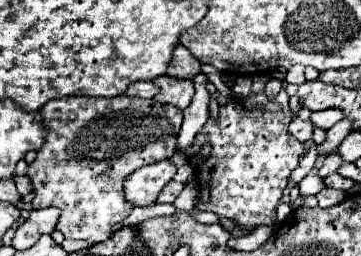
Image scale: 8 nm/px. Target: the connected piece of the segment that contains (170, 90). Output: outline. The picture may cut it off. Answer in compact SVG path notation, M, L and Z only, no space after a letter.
M161 75L153 81L159 87L155 101L169 103L179 109L185 109L193 97L193 81L191 79L175 79L169 75Z

